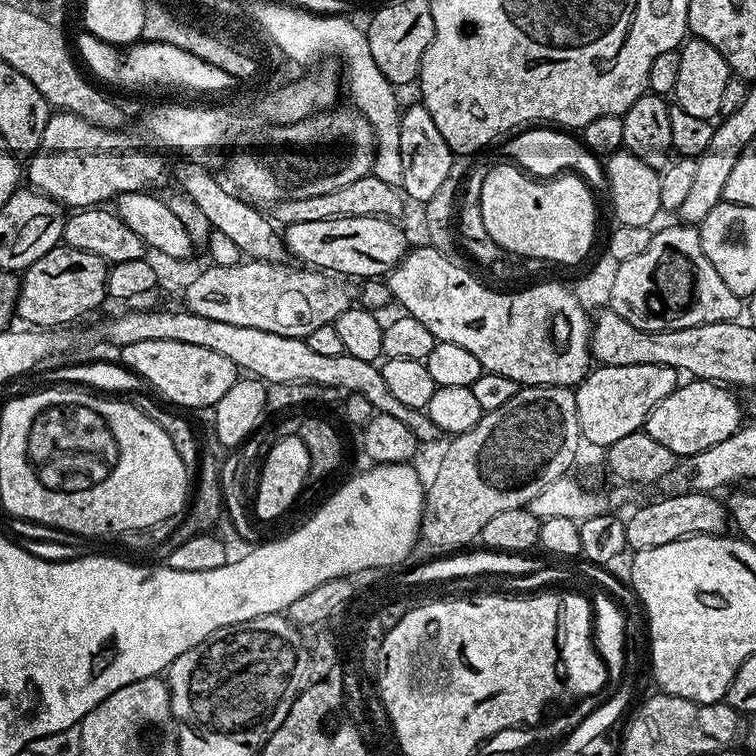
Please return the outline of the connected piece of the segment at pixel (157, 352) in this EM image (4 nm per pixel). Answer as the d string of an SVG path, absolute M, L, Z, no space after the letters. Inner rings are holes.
M130 342L123 345L119 352L118 360L123 367L136 373L145 385L149 384L149 389L157 388L161 392L159 395L169 405L179 406L181 409L211 409L218 402L218 398L222 398L222 394L226 394L226 390L230 390L230 386L234 386L238 379L238 370L234 362L230 362L230 358L222 358L222 354L217 354L215 350L190 346L186 342Z

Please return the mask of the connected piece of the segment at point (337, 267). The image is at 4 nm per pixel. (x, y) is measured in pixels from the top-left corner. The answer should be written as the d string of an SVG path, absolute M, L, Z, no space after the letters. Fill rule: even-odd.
M363 216L362 218L330 218L322 222L294 222L283 229L282 239L289 257L297 256L301 265L312 270L323 270L341 277L384 278L404 259L410 243L402 229L391 219L383 216Z

